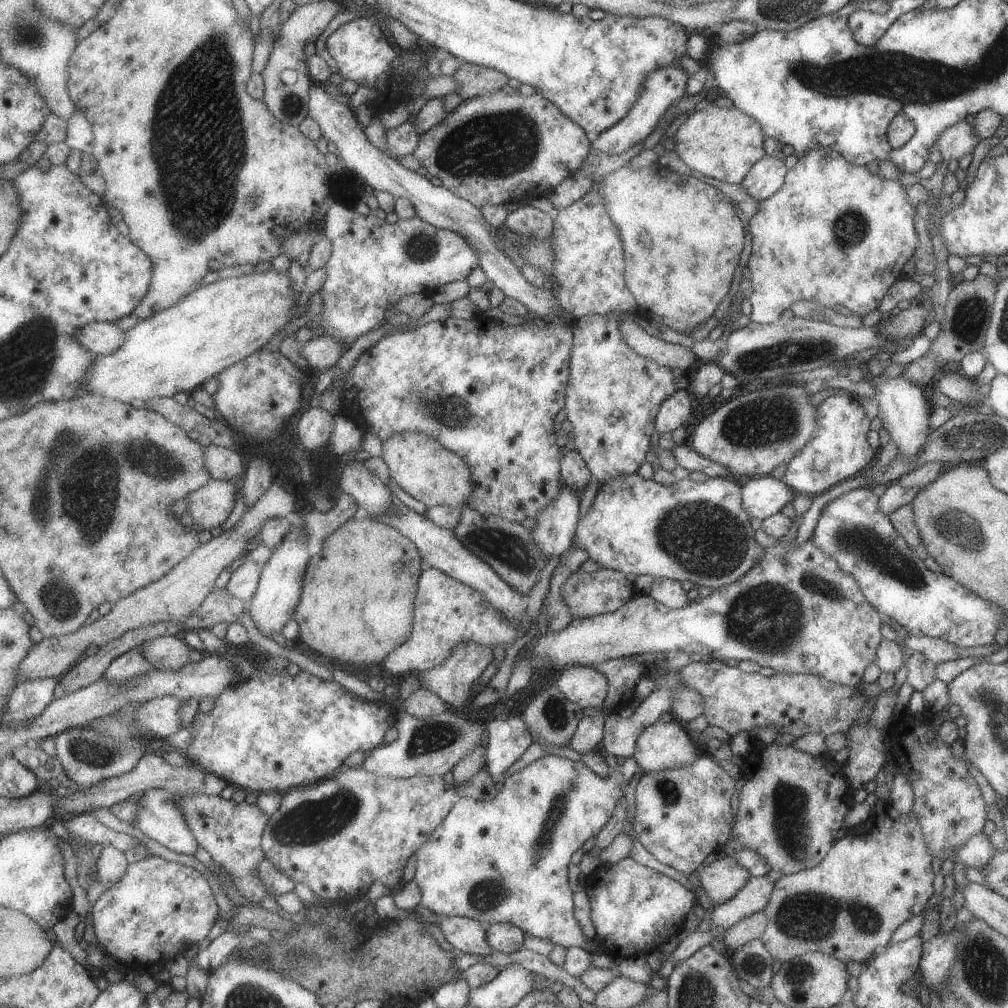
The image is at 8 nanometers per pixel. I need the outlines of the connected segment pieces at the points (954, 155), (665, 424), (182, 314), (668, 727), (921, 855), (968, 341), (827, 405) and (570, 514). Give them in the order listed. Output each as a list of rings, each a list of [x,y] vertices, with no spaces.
[[[967,121],[958,122],[954,126],[950,126],[948,130],[944,130],[938,137],[938,150],[942,159],[957,160],[968,154],[972,154],[975,147],[980,143],[980,138],[976,136],[974,124],[969,124]]]
[[[678,389],[678,392],[660,405],[655,429],[659,433],[674,432],[679,426],[687,426],[690,414],[692,414],[692,398],[686,389]]]
[[[273,268],[268,272],[256,271],[252,275],[205,284],[184,298],[184,302],[152,318],[143,319],[136,328],[127,330],[126,344],[116,354],[98,355],[96,366],[92,366],[92,374],[88,378],[88,386],[92,386],[92,393],[125,403],[134,400],[148,403],[154,398],[173,397],[180,392],[191,394],[227,368],[266,349],[275,338],[284,334],[284,330],[288,330],[288,326],[302,316],[306,294],[298,294],[292,286],[289,270],[277,271]]]
[[[679,719],[650,724],[642,730],[633,754],[646,774],[688,766],[703,753]]]
[[[889,799],[877,800],[866,821],[853,827],[842,839],[835,840],[818,866],[783,875],[775,882],[769,903],[762,910],[768,924],[759,939],[773,958],[781,963],[804,953],[820,951],[845,963],[866,964],[875,956],[874,950],[878,946],[889,944],[900,925],[928,906],[928,900],[935,894],[933,880],[936,866],[918,826],[916,812],[903,815],[896,812]]]
[[[979,273],[973,280],[964,280],[956,285],[945,304],[944,322],[941,324],[938,337],[931,342],[930,352],[905,366],[906,370],[900,374],[900,378],[906,378],[908,382],[922,388],[934,378],[934,372],[938,368],[960,362],[966,354],[971,352],[983,351],[999,283],[998,278],[994,279]]]
[[[847,393],[826,398],[816,407],[816,432],[810,442],[788,462],[782,482],[788,484],[794,492],[815,496],[863,473],[870,467],[876,454],[866,439],[870,422],[871,418],[857,396]]]
[[[565,483],[560,498],[535,518],[537,526],[532,531],[533,538],[542,548],[546,560],[562,557],[566,550],[572,548],[579,532],[580,514],[582,496]]]

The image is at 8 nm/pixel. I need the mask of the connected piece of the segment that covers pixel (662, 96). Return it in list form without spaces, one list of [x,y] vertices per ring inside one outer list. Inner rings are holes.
[[[660,66],[658,70],[650,72],[644,85],[644,92],[640,94],[639,101],[636,102],[628,116],[600,133],[599,138],[591,142],[591,149],[600,150],[602,154],[608,156],[618,156],[626,150],[630,150],[632,146],[643,143],[645,138],[656,130],[658,122],[662,120],[662,116],[666,114],[670,104],[674,104],[676,100],[681,100],[682,96],[686,96],[686,81],[689,76],[681,66]]]

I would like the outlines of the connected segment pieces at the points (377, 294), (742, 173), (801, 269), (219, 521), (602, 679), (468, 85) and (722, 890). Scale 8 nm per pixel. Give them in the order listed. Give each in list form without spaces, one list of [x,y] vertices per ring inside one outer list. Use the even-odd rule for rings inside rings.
[[[332,201],[332,207],[327,213],[326,238],[334,242],[334,254],[327,264],[328,282],[322,287],[323,316],[322,326],[327,328],[327,334],[338,336],[338,340],[348,342],[350,346],[364,334],[378,329],[388,322],[388,312],[392,306],[412,294],[429,294],[436,292],[441,286],[454,284],[458,280],[470,278],[474,268],[481,266],[480,254],[464,234],[454,230],[440,228],[422,217],[399,219],[395,224],[382,220],[372,213],[363,216],[354,208]]]
[[[711,100],[705,108],[696,110],[683,121],[673,140],[675,152],[693,172],[700,172],[720,182],[740,185],[752,166],[766,156],[765,137],[756,118],[735,107],[720,107]]]
[[[809,148],[792,170],[787,170],[784,186],[770,198],[760,200],[756,216],[750,218],[752,250],[747,266],[753,289],[748,298],[753,306],[751,320],[758,324],[776,322],[784,310],[798,301],[814,301],[839,311],[852,310],[861,316],[870,314],[900,279],[904,264],[915,256],[916,213],[899,180],[888,180],[872,174],[868,167],[854,166],[836,150]]]
[[[212,478],[206,486],[200,488],[196,492],[193,492],[189,496],[189,510],[192,513],[193,525],[203,530],[214,530],[218,526],[224,526],[232,512],[236,510],[236,496],[240,494],[241,489],[236,486],[234,480],[220,480]]]
[[[586,665],[568,667],[557,684],[570,700],[582,708],[602,706],[610,688],[607,676],[602,671]]]
[[[463,61],[454,77],[459,85],[457,92],[467,101],[501,91],[510,82],[511,76],[490,66]]]
[[[725,856],[706,866],[702,864],[702,869],[696,870],[696,873],[699,886],[704,888],[715,907],[735,898],[751,877],[748,871],[738,864],[736,857]]]

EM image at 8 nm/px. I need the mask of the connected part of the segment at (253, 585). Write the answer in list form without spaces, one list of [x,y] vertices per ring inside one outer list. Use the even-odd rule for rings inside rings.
[[[251,558],[240,570],[236,570],[232,574],[232,580],[226,589],[233,596],[249,602],[260,588],[264,568],[266,568],[266,564],[256,562]]]

